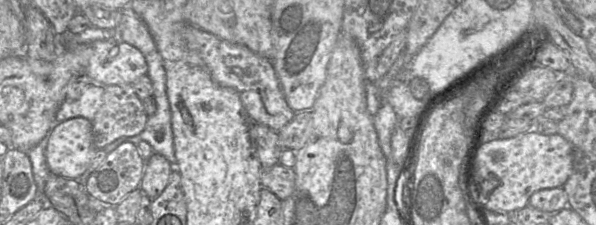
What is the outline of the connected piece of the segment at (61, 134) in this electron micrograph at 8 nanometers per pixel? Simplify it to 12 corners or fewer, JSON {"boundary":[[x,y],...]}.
{"boundary":[[76,117],[50,131],[46,163],[80,179],[95,151],[91,122]]}

